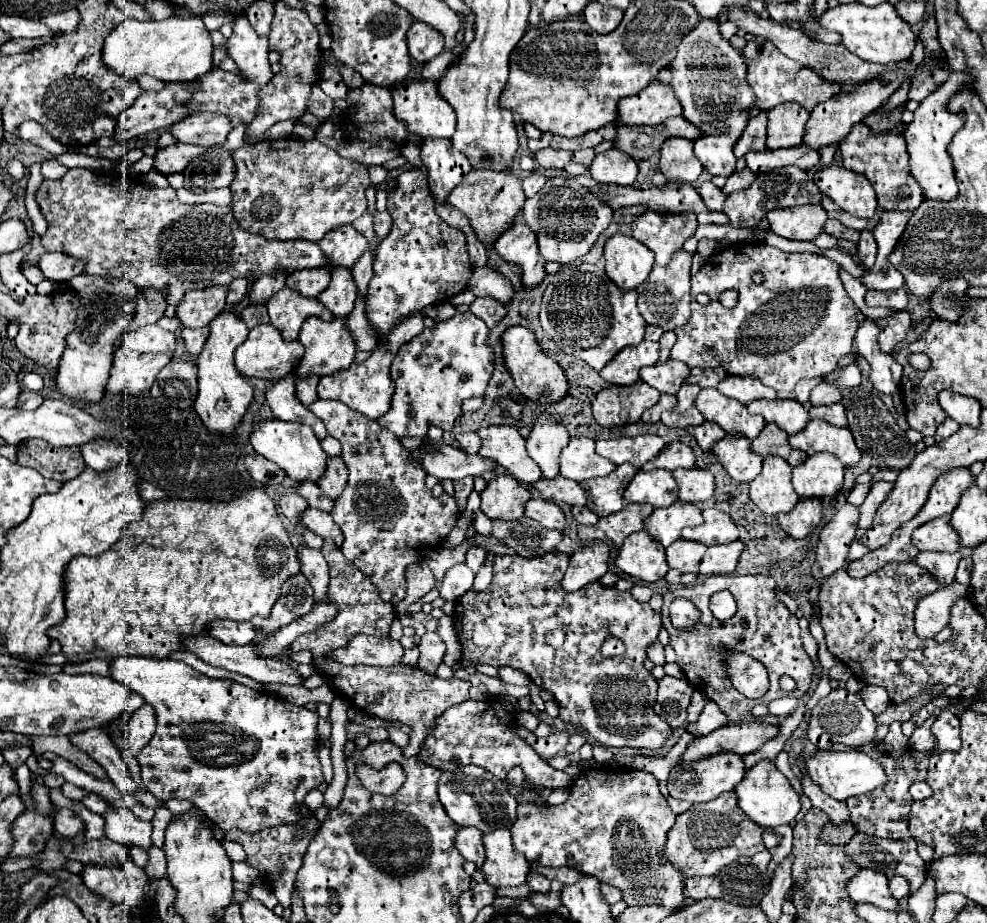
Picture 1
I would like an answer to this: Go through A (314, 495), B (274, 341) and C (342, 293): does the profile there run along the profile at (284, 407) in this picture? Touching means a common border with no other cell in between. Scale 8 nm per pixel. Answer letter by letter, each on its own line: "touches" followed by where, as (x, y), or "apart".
A: apart
B: touches (282, 377)
C: apart

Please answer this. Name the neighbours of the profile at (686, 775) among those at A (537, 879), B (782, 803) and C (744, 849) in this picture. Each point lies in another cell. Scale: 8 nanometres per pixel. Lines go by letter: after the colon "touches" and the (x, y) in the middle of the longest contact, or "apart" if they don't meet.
A: apart
B: touches (740, 781)
C: touches (712, 799)

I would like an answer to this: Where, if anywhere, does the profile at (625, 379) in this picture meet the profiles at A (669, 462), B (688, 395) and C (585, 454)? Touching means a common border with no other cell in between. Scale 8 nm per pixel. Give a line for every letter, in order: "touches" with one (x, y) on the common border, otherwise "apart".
A: apart
B: apart
C: apart

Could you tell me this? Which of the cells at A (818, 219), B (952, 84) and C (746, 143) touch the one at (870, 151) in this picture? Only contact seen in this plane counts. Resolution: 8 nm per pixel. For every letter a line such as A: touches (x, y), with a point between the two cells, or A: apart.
A: apart
B: touches (909, 167)
C: apart

